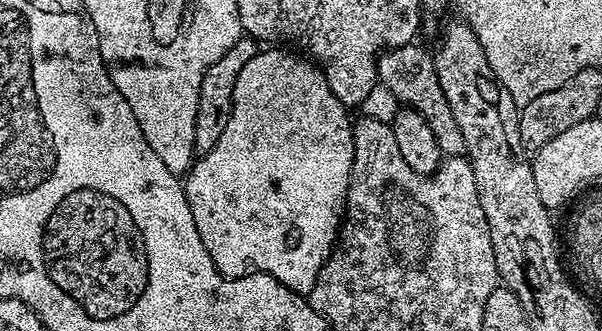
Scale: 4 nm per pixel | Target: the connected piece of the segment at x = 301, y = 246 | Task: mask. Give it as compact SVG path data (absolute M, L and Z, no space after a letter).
M268 48L256 54L254 60L250 60L250 64L246 64L242 72L238 72L238 84L234 84L230 124L226 124L226 132L222 132L218 144L214 144L210 152L199 155L193 161L184 182L184 195L190 204L190 212L194 212L194 228L198 228L198 236L202 236L202 244L206 252L210 252L210 260L214 260L220 275L224 278L246 278L249 274L268 274L295 294L306 296L314 288L318 272L324 267L324 261L330 257L332 247L338 241L344 207L348 204L350 172L354 164L354 122L353 119L348 119L349 111L337 100L330 84L311 61L292 52L279 54L276 50L279 49Z

